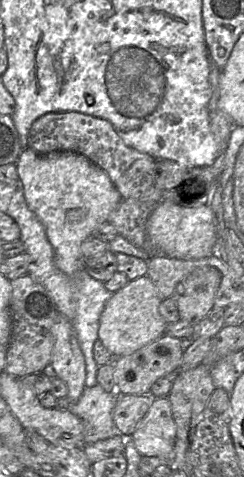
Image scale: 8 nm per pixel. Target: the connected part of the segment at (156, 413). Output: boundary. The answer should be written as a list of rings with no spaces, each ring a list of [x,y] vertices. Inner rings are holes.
[[[167,397],[154,398],[150,408],[132,434],[134,446],[142,456],[173,457],[176,424]]]

